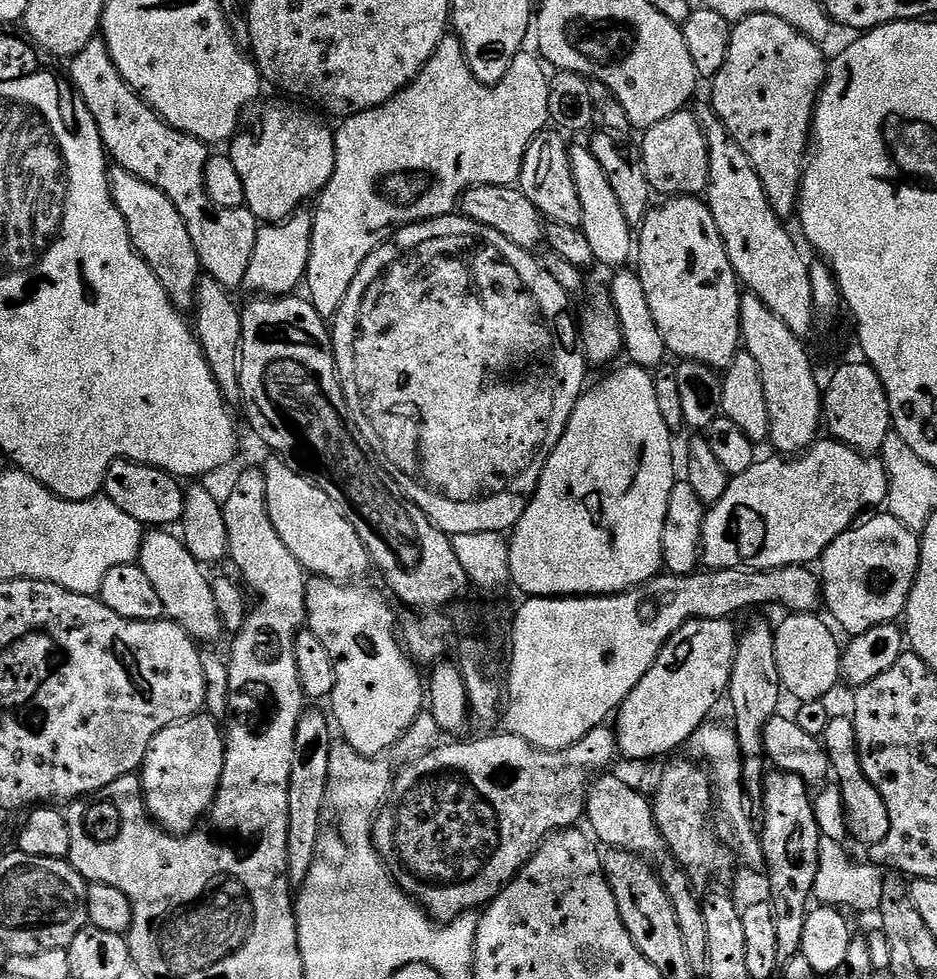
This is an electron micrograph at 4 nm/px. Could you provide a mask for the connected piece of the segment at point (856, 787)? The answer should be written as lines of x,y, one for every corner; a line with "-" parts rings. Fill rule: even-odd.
833,715
824,731
822,743
833,777
837,778
835,778
836,785
841,790
849,839
852,842
858,842
863,848
869,848
882,842
890,830
890,814
888,814
885,798
866,778
862,770
860,752
857,750
857,734
851,717

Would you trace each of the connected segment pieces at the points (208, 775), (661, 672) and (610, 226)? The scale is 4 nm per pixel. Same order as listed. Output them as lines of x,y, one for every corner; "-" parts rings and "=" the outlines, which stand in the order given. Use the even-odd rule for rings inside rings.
197,714
188,720
179,720
152,739
146,750
144,767
140,769
138,775
140,785
144,788
144,804
148,808
148,815
165,832
187,834
205,819
208,809
212,807
212,802
216,798
216,792
220,789
225,743
226,736
221,725
207,714
=
731,619
691,620
664,643
654,664
650,666
650,670
646,670
642,682
638,682
634,690
630,690
630,694
615,713
616,746
621,757
625,756
628,760
652,760
655,756
668,755
671,757
671,752
683,744
685,747
693,734
711,717
708,715
715,710
716,703
725,699
732,677
738,639
738,631
736,632
732,623
=
573,147
570,151
570,166
574,174
575,185
578,186
578,196
582,201
582,222
580,228
586,234
586,242
590,242
590,250
594,250
594,258
596,264
612,268
611,270
620,270
625,267
624,264
628,259
634,256
634,228
626,222
626,214
622,212
622,205
618,202
617,195
614,194
614,186
610,184
610,178
606,174
606,170
602,170
602,166
598,162
598,158
594,158
591,147
584,148

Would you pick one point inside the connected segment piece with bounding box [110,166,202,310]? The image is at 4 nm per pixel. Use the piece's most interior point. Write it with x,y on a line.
158,232

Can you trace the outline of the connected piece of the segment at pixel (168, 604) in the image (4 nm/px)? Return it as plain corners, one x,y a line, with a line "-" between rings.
152,530
145,535
140,543
140,559
138,561
140,569
150,578
154,590
158,590
158,598
162,598
164,616
173,620
178,626
182,626
188,635
200,642
208,642
211,636
221,631
220,615
216,612
216,603
212,597
212,580
204,577
201,564
193,558
190,550
184,545
183,539
179,535
171,536
168,530

